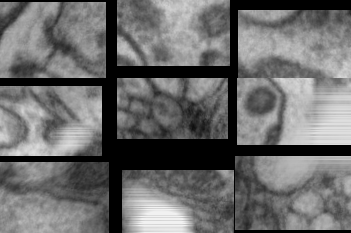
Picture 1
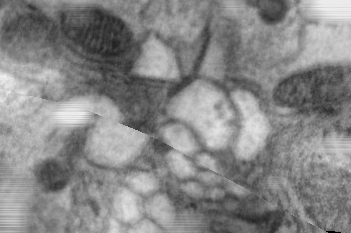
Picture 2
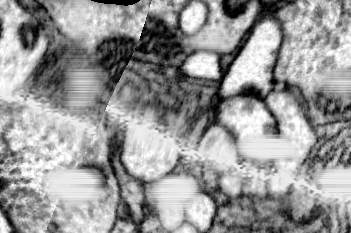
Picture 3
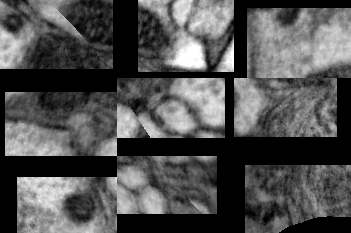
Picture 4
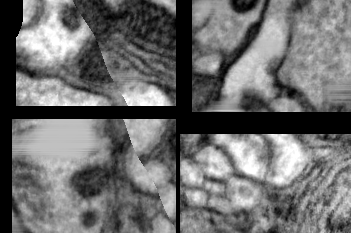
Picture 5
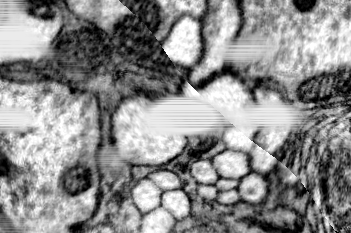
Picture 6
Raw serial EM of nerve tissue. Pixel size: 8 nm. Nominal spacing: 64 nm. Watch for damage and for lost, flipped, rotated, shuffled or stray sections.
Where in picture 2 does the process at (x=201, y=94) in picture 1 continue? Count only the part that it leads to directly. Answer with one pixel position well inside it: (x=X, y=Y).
(x=255, y=126)

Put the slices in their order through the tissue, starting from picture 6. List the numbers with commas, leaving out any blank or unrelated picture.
6, 2, 4, 3, 5, 1

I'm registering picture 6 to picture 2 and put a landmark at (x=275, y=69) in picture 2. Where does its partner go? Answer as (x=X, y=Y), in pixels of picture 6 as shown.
(x=300, y=68)

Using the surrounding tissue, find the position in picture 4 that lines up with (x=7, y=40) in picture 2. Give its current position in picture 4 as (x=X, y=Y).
(x=28, y=61)

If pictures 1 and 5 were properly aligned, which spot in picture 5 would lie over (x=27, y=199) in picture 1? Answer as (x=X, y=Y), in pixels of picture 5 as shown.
(x=45, y=85)

